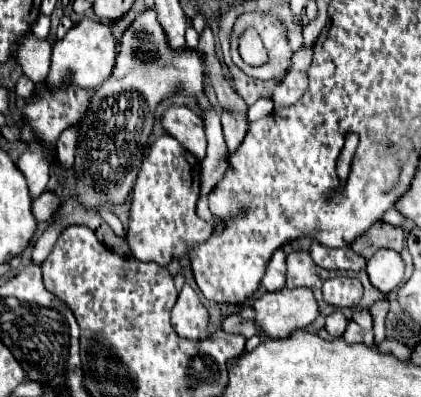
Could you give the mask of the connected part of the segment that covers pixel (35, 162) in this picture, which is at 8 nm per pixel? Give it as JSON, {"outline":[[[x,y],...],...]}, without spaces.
{"outline":[[[27,143],[25,151],[19,157],[19,169],[27,179],[31,197],[35,199],[45,191],[45,185],[49,181],[49,161],[41,151],[39,143]]]}

